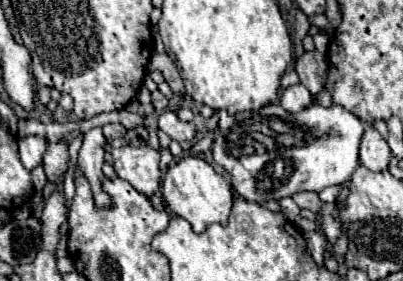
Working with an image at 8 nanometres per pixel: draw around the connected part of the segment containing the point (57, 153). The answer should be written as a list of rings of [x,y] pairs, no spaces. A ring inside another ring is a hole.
[[[58,142],[58,144],[48,144],[48,150],[44,154],[44,170],[48,180],[60,182],[58,176],[62,172],[66,172],[68,168],[68,144],[66,142]]]

